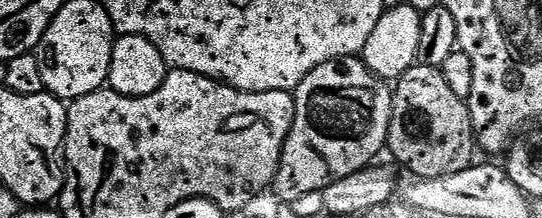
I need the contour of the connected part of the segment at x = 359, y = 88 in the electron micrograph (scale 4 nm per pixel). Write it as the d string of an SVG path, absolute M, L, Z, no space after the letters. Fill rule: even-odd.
M340 56L331 62L323 62L323 66L315 66L315 70L311 70L293 92L295 122L281 151L279 170L273 179L271 192L285 202L292 202L295 198L303 198L303 194L323 191L333 180L347 178L347 174L370 167L376 161L373 159L386 151L389 142L393 94L394 89L357 56Z

